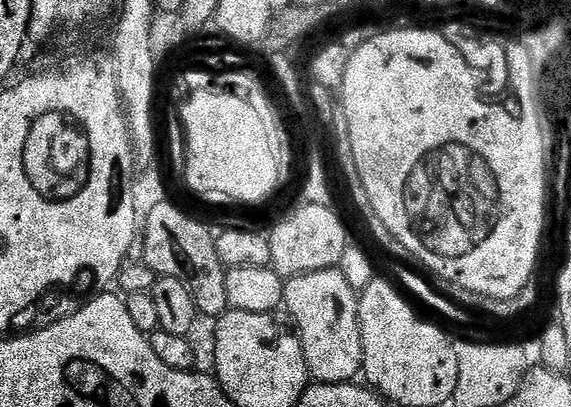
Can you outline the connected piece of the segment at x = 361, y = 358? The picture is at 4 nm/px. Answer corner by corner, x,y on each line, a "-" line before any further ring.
323,269
293,277
284,286
284,305
296,320
309,374
317,382
339,385
351,382
366,365
364,328
360,325
360,293
336,269

